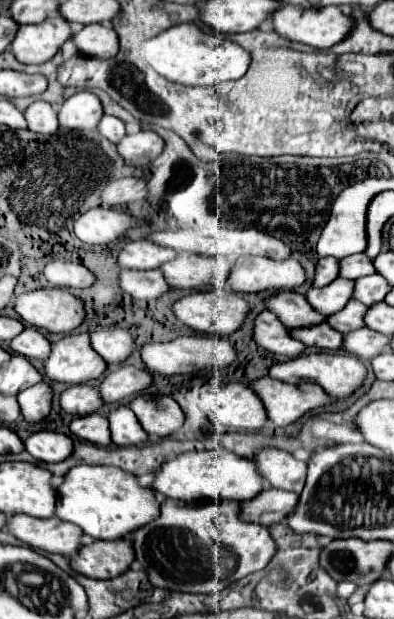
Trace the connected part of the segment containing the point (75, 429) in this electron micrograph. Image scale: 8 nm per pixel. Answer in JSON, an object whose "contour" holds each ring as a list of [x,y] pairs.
{"contour":[[[99,412],[89,414],[89,416],[79,416],[73,418],[69,424],[71,432],[87,442],[95,442],[97,446],[111,446],[111,438],[109,438],[109,422],[105,416],[101,416]]]}

